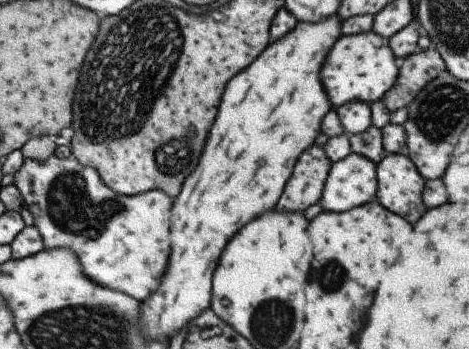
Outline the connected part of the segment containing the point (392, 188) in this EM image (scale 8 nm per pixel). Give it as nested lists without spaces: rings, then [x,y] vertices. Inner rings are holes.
[[[404,152],[388,153],[376,164],[374,200],[411,224],[427,210],[421,198],[424,178]]]

